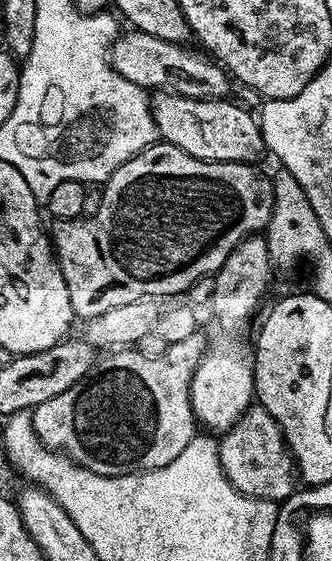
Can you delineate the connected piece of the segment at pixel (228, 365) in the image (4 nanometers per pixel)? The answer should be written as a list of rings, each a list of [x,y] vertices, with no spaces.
[[[252,236],[237,244],[237,248],[214,275],[215,291],[209,310],[215,317],[215,330],[219,335],[208,343],[191,381],[191,407],[200,427],[208,426],[216,432],[228,430],[252,405],[255,398],[255,355],[252,343],[245,342],[241,334],[266,292],[271,274],[273,267],[269,260],[267,239]]]

